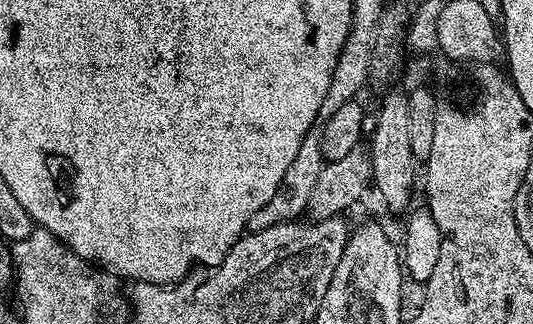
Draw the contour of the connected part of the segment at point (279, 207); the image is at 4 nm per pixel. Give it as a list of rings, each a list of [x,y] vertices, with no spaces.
[[[350,47],[341,50],[339,61],[333,70],[333,82],[329,82],[329,94],[325,94],[325,102],[321,102],[321,110],[317,110],[317,118],[313,126],[309,126],[309,134],[305,134],[305,139],[297,150],[297,158],[293,158],[289,170],[285,170],[285,178],[281,178],[277,194],[273,194],[273,198],[269,198],[269,202],[265,202],[265,206],[261,206],[261,210],[257,210],[253,218],[249,218],[247,226],[250,231],[265,230],[274,224],[289,224],[298,221],[306,213],[309,194],[313,194],[313,185],[317,183],[317,177],[321,174],[325,163],[321,154],[321,134],[325,130],[325,122],[329,122],[329,118],[337,114],[337,106],[360,95],[358,86],[351,84],[351,51]]]

